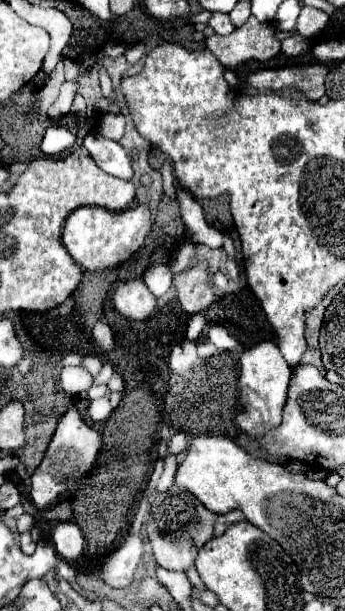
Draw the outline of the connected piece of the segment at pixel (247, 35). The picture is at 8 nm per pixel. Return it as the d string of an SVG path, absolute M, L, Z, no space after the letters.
M251 16L229 36L213 34L205 44L225 68L237 68L247 60L271 60L277 56L281 40L275 38L275 30L273 22L257 22L257 18Z

